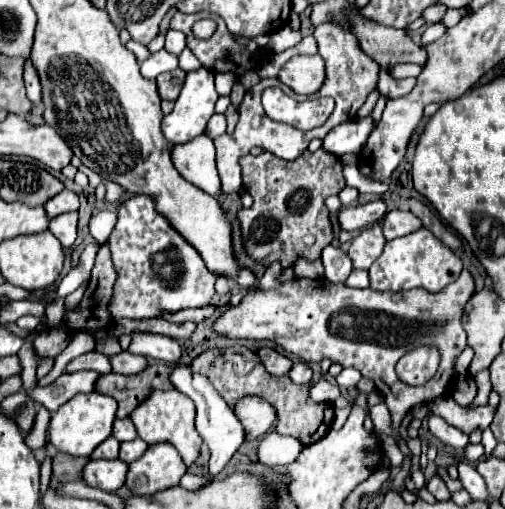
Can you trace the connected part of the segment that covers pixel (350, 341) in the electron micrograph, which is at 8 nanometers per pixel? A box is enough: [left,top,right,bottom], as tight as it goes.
[212,264,474,430]

